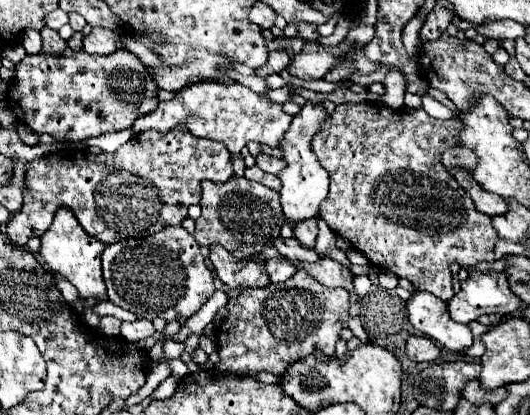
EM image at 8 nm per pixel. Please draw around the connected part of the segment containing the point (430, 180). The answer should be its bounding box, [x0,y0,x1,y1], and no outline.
[312,102,498,302]

